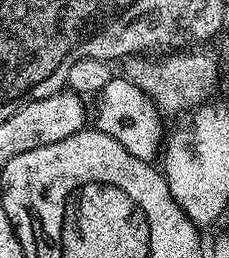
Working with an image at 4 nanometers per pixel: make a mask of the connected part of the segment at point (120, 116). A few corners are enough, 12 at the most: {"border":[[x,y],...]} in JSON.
{"border":[[114,76],[92,102],[93,129],[150,162],[164,114]]}

